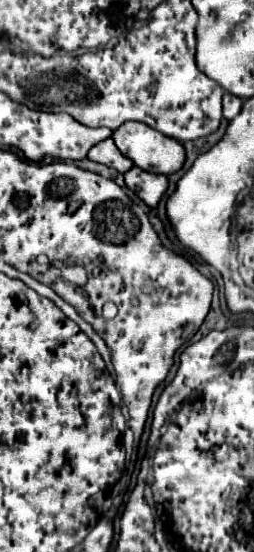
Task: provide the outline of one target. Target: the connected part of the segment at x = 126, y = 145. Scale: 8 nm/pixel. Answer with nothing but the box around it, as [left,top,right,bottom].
[112,121,184,175]

